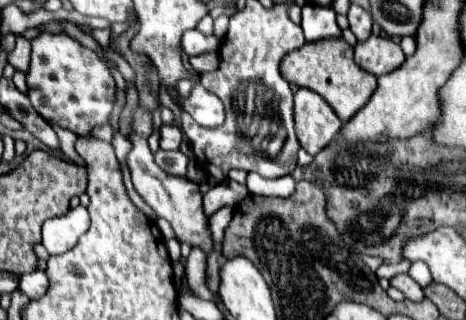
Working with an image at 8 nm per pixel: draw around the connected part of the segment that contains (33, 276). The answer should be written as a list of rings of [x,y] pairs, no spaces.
[[[33,271],[25,277],[19,279],[19,287],[17,287],[23,295],[27,295],[29,299],[39,299],[47,293],[49,289],[49,279],[43,271]]]

